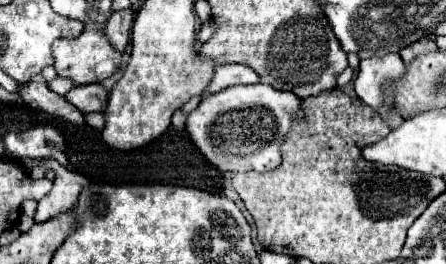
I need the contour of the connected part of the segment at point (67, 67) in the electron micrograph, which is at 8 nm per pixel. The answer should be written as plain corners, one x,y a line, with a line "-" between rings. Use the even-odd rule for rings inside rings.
86,26
84,32
74,40
56,40
52,46
52,54
54,54
54,68
58,76
70,78
74,86
102,82
110,78
122,62
122,54
110,46
110,42
104,36
104,30
94,26

